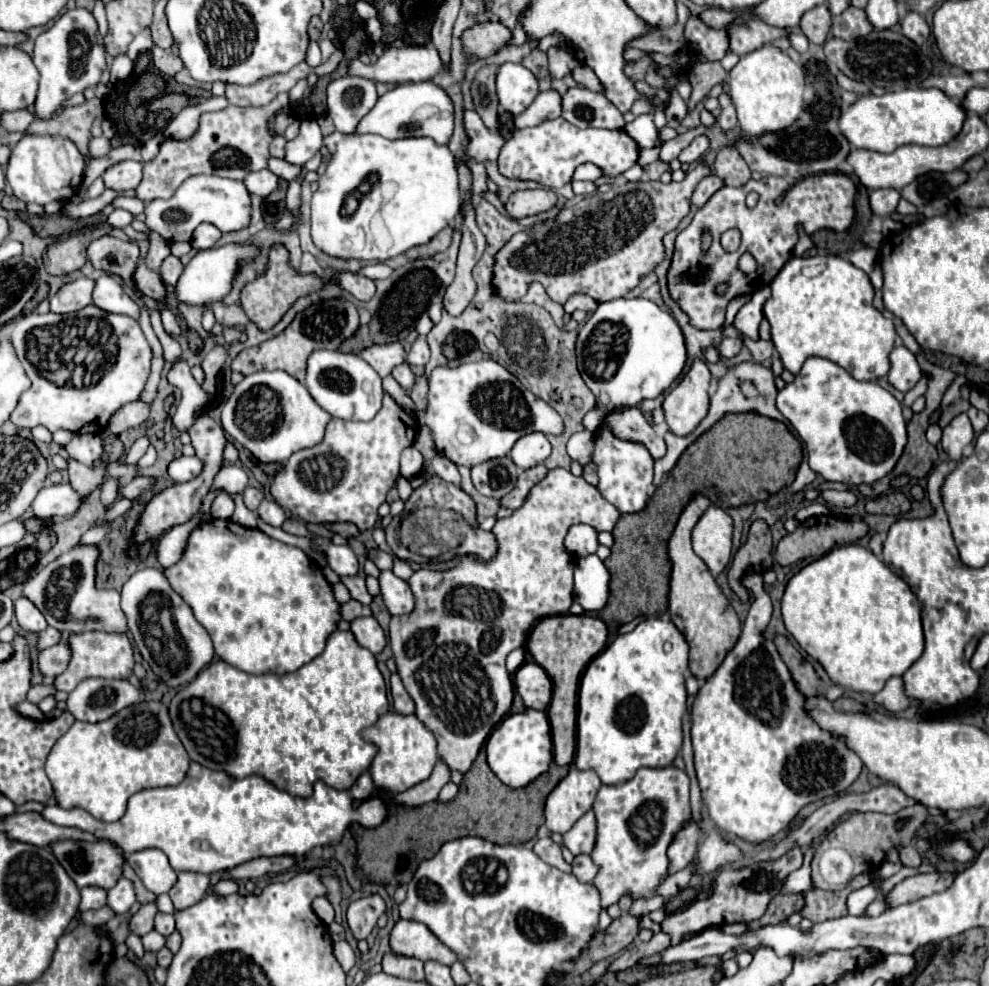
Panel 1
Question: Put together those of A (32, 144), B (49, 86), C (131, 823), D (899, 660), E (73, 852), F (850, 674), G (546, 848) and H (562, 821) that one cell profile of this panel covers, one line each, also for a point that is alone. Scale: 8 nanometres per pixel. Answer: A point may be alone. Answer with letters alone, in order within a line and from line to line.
A
B
C
D F
E
G
H

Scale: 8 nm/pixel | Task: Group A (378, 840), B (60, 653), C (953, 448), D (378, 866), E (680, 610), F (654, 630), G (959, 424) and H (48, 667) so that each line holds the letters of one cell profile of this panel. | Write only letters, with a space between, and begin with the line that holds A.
A D
B H
C G
E
F

